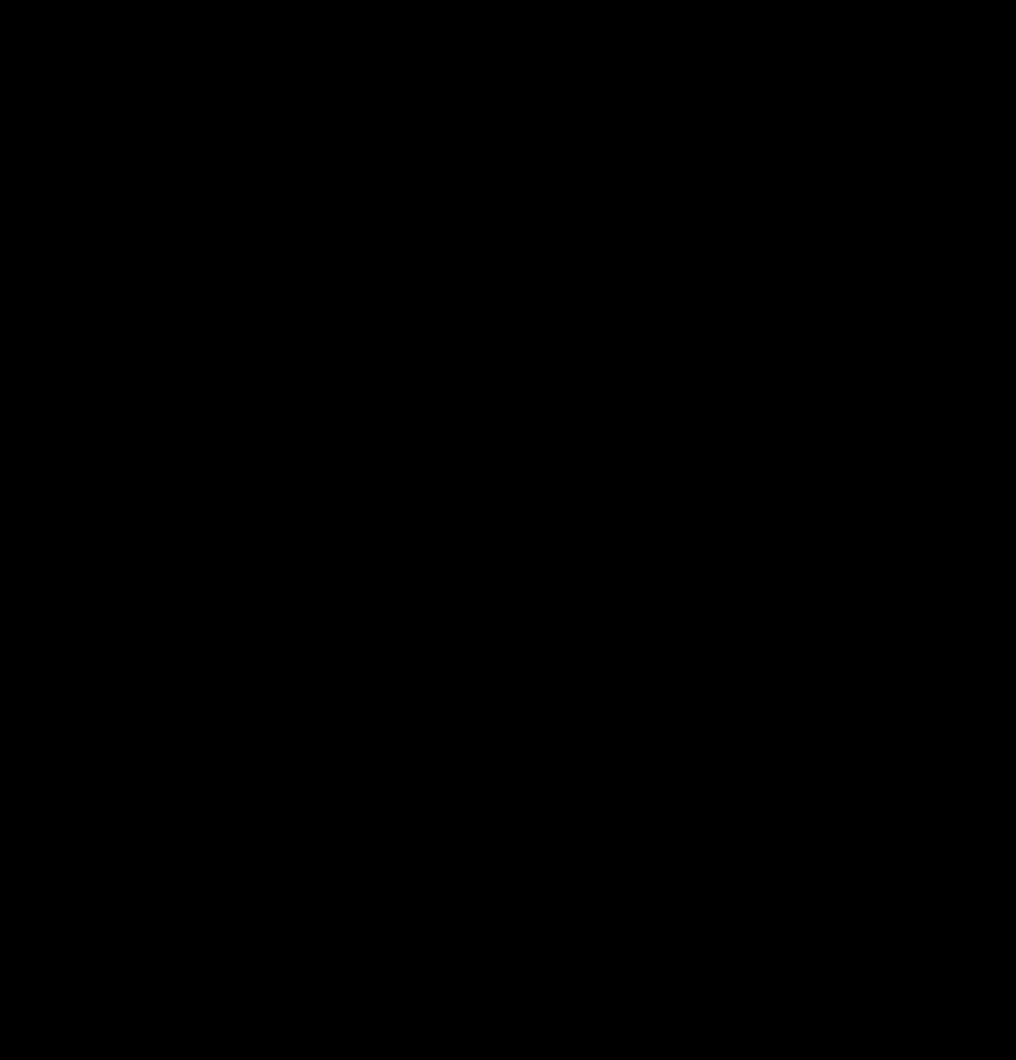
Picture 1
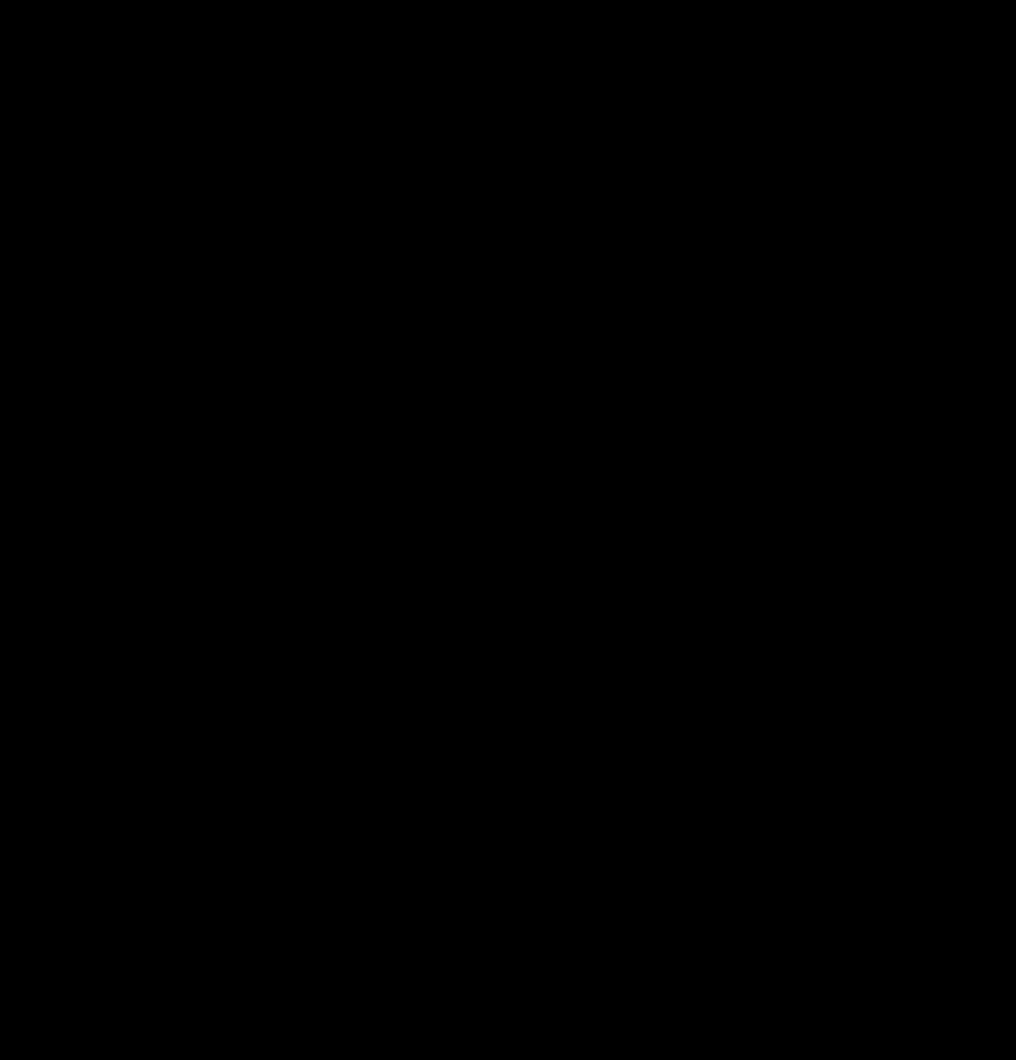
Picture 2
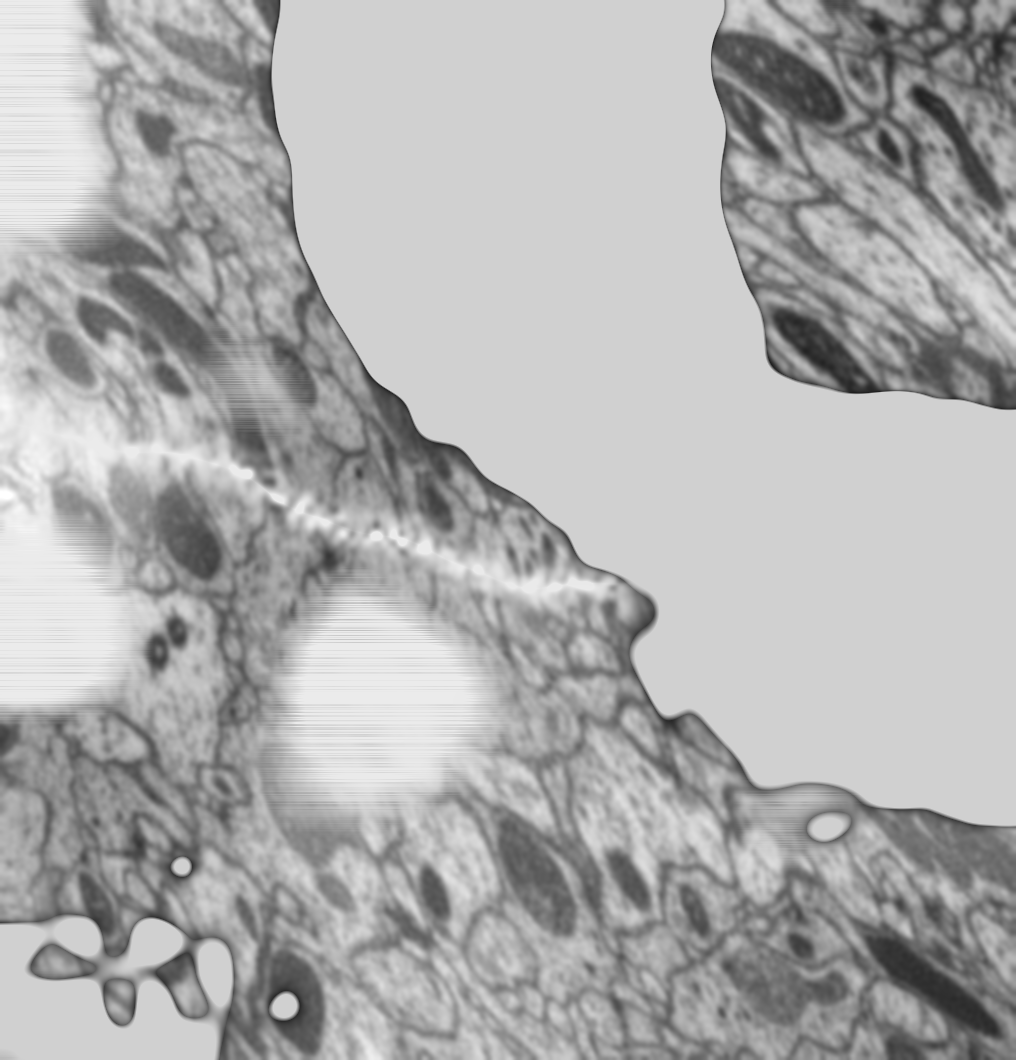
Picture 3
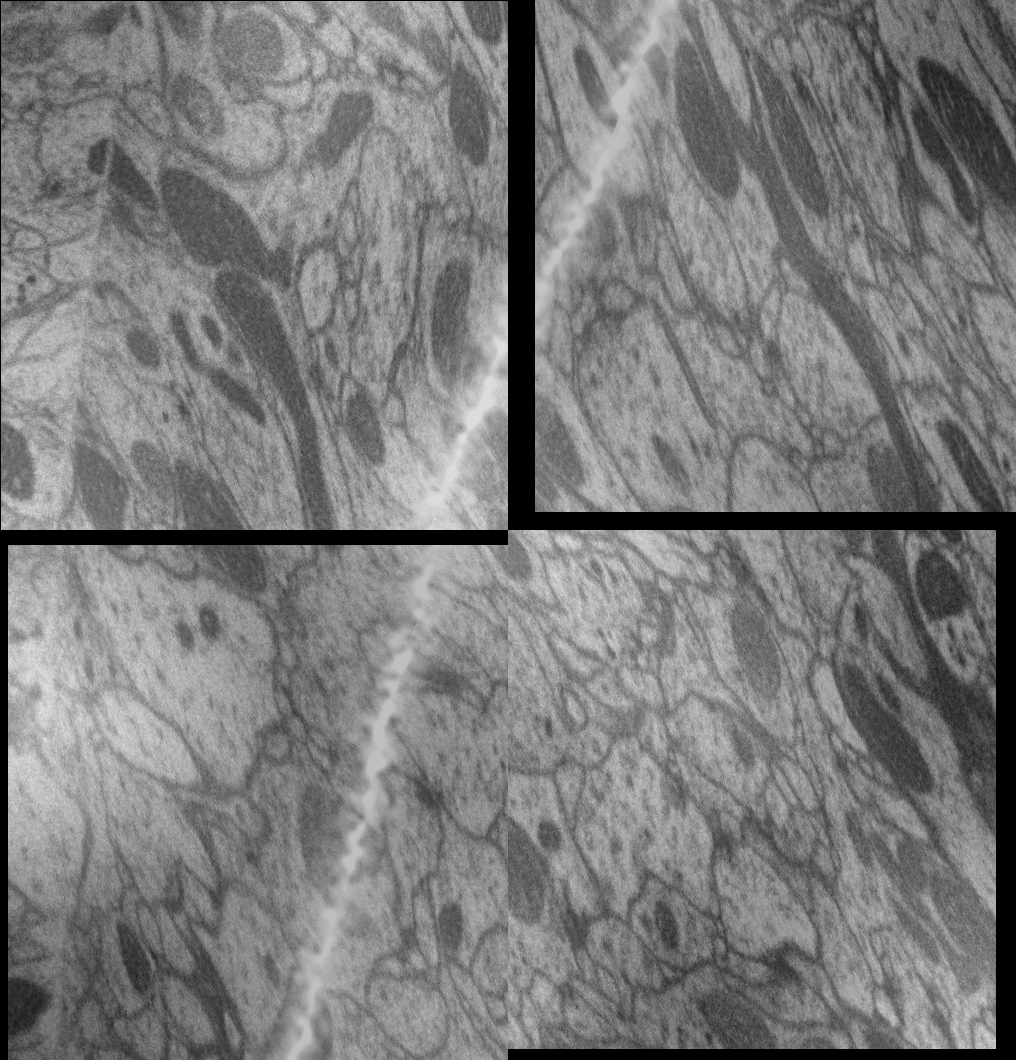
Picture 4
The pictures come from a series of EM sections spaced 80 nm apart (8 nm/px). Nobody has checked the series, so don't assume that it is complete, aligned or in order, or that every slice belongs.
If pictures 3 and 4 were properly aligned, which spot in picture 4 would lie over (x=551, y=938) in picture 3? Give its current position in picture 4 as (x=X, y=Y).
(x=523, y=930)

